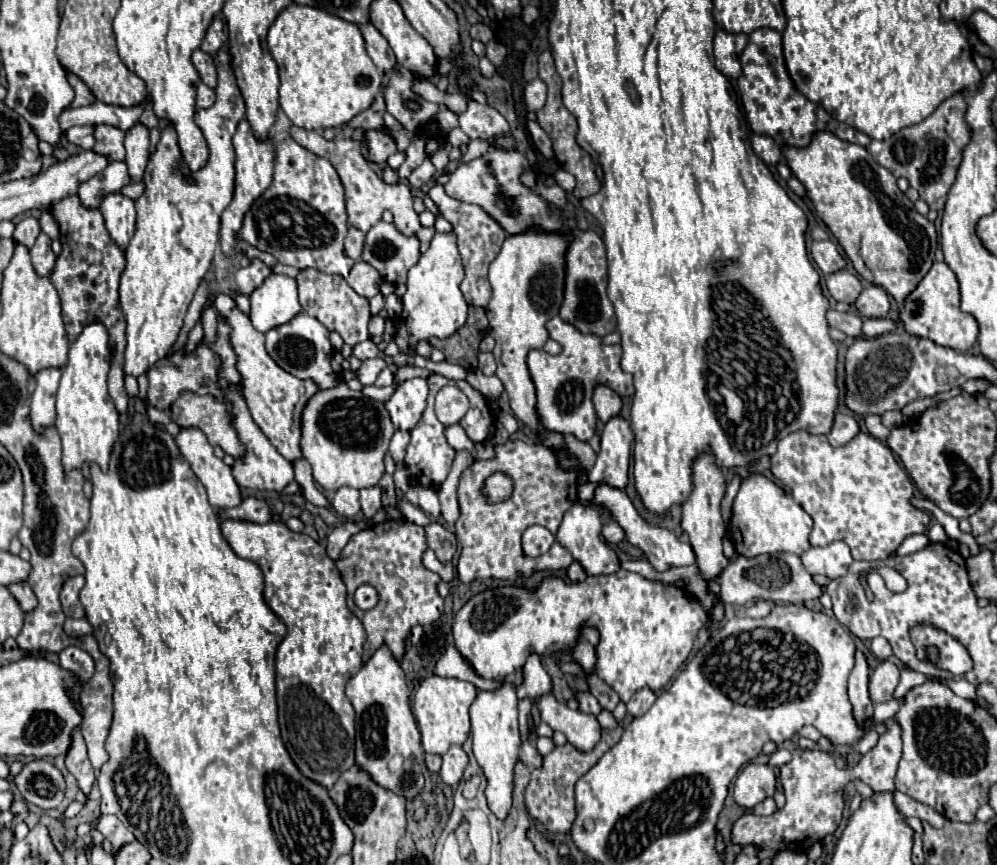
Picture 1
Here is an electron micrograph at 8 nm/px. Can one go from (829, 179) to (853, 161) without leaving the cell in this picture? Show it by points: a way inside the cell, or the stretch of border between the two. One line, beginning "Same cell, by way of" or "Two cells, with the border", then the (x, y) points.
Same cell, by way of (841, 170)

